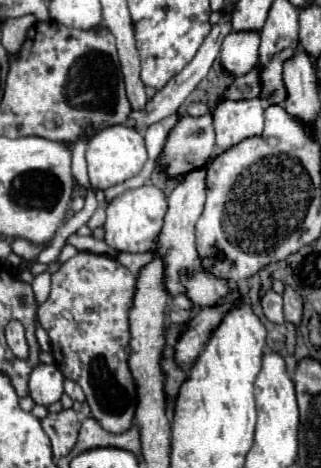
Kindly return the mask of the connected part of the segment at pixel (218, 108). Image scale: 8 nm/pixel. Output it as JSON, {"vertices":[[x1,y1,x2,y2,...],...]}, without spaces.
{"vertices":[[218,98,210,110,216,144,226,150,246,136,260,136,264,126,264,106,260,98,230,100]]}

